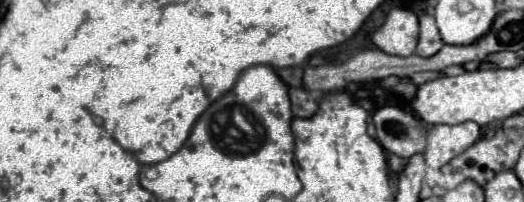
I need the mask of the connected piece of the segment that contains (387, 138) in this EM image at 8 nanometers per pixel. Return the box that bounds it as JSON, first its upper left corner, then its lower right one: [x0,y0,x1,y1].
[373,105,427,159]

